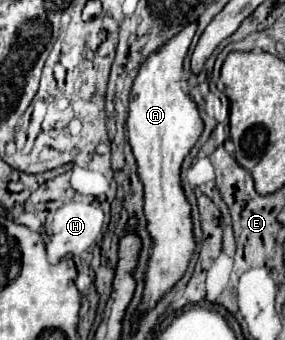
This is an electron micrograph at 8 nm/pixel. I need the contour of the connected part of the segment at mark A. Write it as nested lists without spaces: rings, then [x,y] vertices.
[[[197,22],[187,24],[179,34],[167,40],[157,52],[153,52],[139,68],[129,96],[127,134],[133,148],[139,178],[145,188],[145,216],[147,230],[153,236],[153,252],[145,272],[145,292],[141,312],[153,308],[165,292],[185,274],[191,260],[195,238],[191,224],[191,206],[185,200],[179,182],[179,170],[183,158],[203,132],[203,120],[195,100],[183,90],[183,60],[191,46]]]

